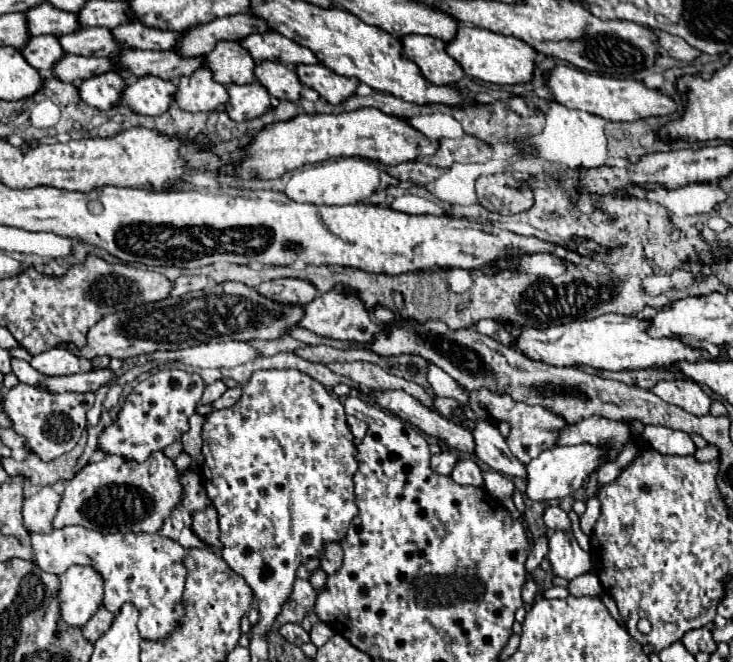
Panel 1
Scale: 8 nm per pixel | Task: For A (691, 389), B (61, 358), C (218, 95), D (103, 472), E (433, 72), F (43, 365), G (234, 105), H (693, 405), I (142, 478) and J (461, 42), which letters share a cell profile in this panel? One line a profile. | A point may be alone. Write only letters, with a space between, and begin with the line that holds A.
A H
B F
C
D I
E
G
J

